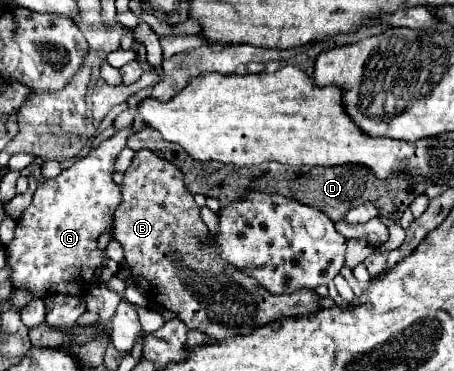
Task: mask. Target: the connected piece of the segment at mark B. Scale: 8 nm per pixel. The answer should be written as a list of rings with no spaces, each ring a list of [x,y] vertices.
[[[149,149],[137,151],[129,169],[125,171],[121,193],[123,193],[123,201],[113,215],[113,227],[115,227],[115,239],[123,245],[125,261],[131,269],[135,285],[143,289],[143,293],[147,295],[151,303],[161,305],[167,311],[175,313],[191,329],[199,329],[211,339],[223,341],[223,339],[229,339],[231,335],[233,337],[249,335],[255,329],[269,325],[273,321],[279,321],[283,317],[301,317],[301,315],[311,315],[323,309],[319,305],[321,297],[315,291],[277,297],[261,289],[251,277],[245,277],[243,273],[237,273],[235,269],[221,265],[217,257],[209,257],[209,253],[205,253],[205,249],[199,247],[199,237],[207,233],[207,225],[203,223],[199,215],[199,207],[193,201],[193,195],[189,193],[183,181],[181,169],[173,165],[171,161],[155,155]]]

